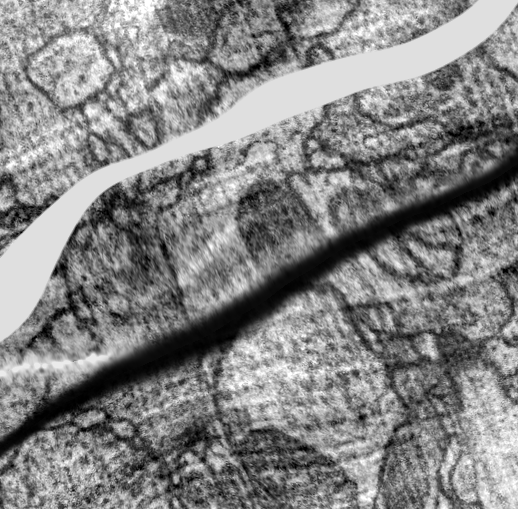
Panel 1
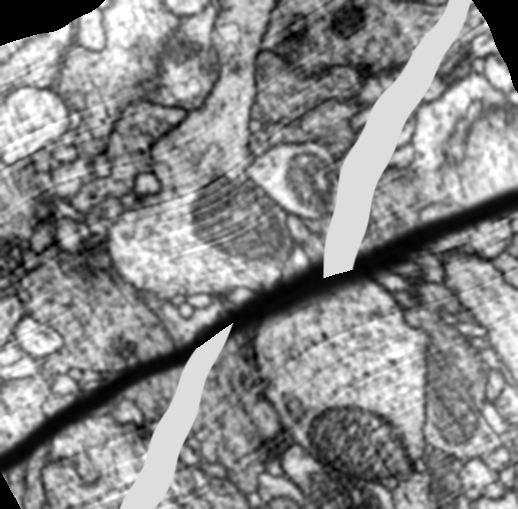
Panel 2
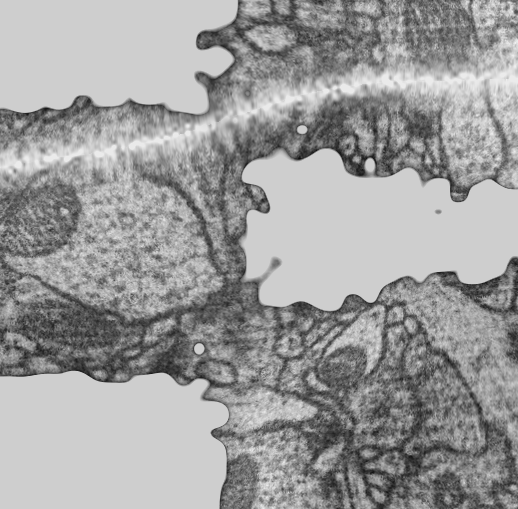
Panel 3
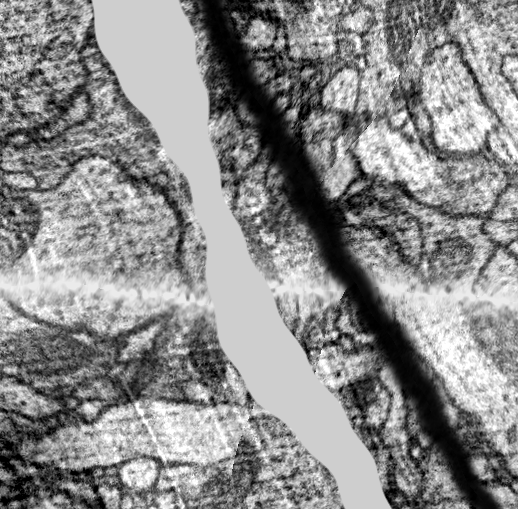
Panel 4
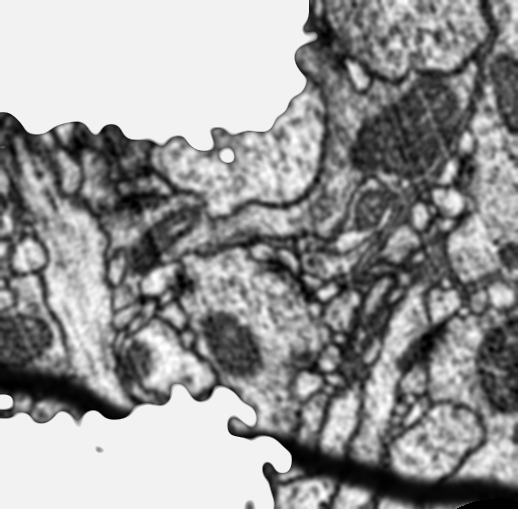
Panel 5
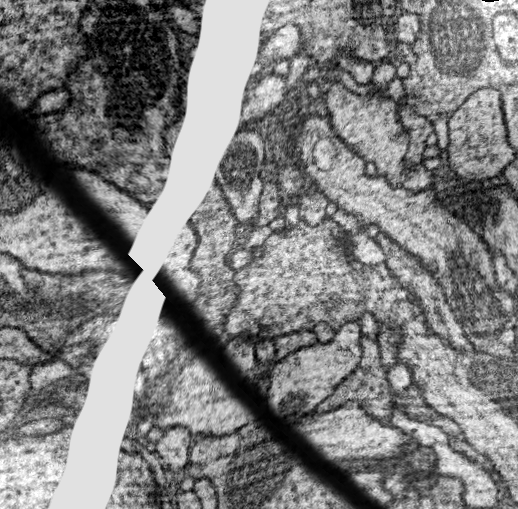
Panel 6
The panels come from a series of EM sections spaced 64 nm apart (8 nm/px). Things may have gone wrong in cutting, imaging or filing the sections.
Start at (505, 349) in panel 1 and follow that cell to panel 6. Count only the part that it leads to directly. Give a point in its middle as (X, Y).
(175, 447)

